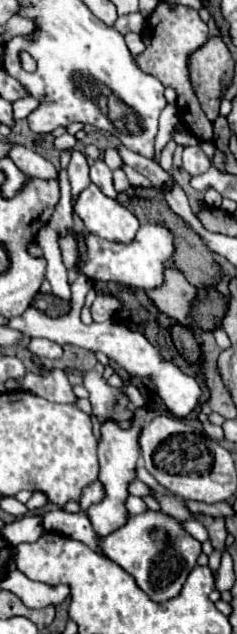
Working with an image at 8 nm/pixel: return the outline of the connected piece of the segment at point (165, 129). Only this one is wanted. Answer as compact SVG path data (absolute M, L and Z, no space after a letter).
M169 103L163 111L161 111L161 119L159 119L159 135L155 139L155 157L153 161L159 163L161 153L165 149L165 145L171 141L171 131L173 127L179 123L179 115L177 115L177 107L173 103Z

